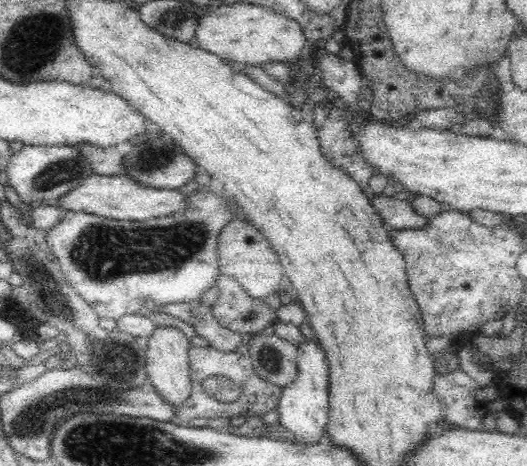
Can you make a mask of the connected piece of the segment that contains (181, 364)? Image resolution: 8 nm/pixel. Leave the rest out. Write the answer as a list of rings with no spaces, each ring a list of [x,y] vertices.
[[[171,325],[156,326],[151,336],[148,337],[148,347],[145,354],[145,368],[148,380],[155,387],[159,396],[179,411],[181,404],[191,394],[191,369],[189,368],[189,353],[191,346],[189,339],[183,335],[183,331]]]

